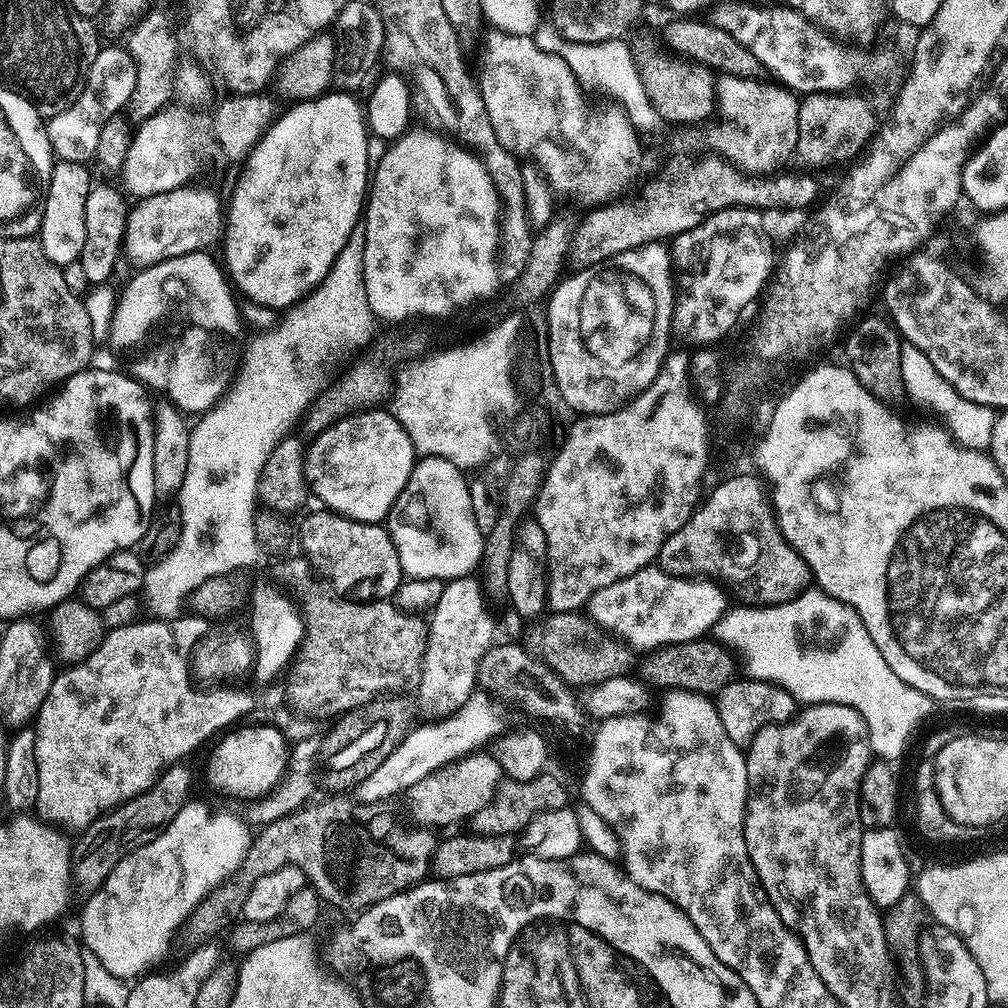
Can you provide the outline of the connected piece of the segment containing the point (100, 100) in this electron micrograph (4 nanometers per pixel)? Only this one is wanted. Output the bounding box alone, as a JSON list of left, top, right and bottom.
[47,47,135,164]

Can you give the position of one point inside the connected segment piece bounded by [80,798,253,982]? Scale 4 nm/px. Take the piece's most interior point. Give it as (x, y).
(129, 922)

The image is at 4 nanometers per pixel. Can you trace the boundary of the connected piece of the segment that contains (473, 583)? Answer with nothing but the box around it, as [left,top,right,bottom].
[418,575,497,718]

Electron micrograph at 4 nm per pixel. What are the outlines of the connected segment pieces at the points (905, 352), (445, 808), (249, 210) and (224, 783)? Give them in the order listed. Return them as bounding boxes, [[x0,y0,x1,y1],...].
[[900,342,998,452],[406,750,504,829],[222,90,370,310],[208,723,290,802]]

